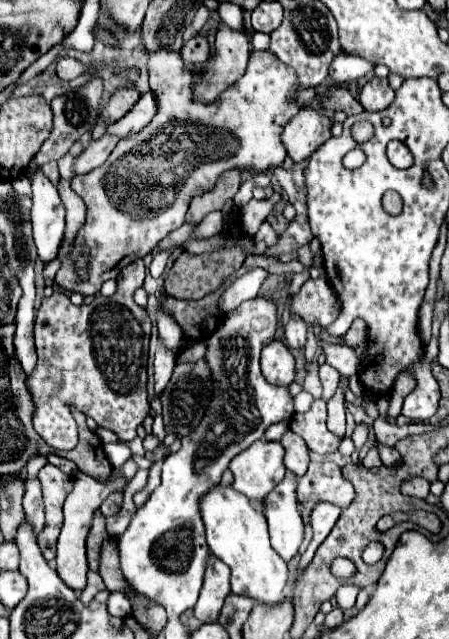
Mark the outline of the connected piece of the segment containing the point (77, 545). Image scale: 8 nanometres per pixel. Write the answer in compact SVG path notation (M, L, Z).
M77 472L75 474L75 486L73 490L69 492L67 500L65 500L65 506L63 506L63 512L65 512L65 524L61 528L61 536L59 536L59 542L57 542L57 572L61 576L61 580L75 592L81 592L87 584L87 556L85 556L85 540L87 540L87 534L91 530L91 522L93 522L93 516L95 512L99 510L99 506L103 504L103 500L119 490L119 488L125 488L125 480L117 478L109 484L99 484L95 478L83 474L83 472Z

